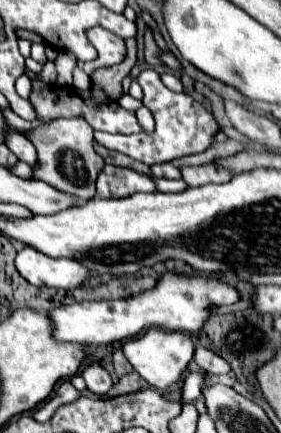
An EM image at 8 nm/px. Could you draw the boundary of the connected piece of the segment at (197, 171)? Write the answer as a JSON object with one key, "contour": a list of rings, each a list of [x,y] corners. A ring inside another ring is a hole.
{"contour":[[[213,164],[185,166],[185,168],[181,168],[181,174],[189,186],[201,186],[201,184],[209,184],[209,182],[227,182],[233,178],[231,172],[219,170]]]}

